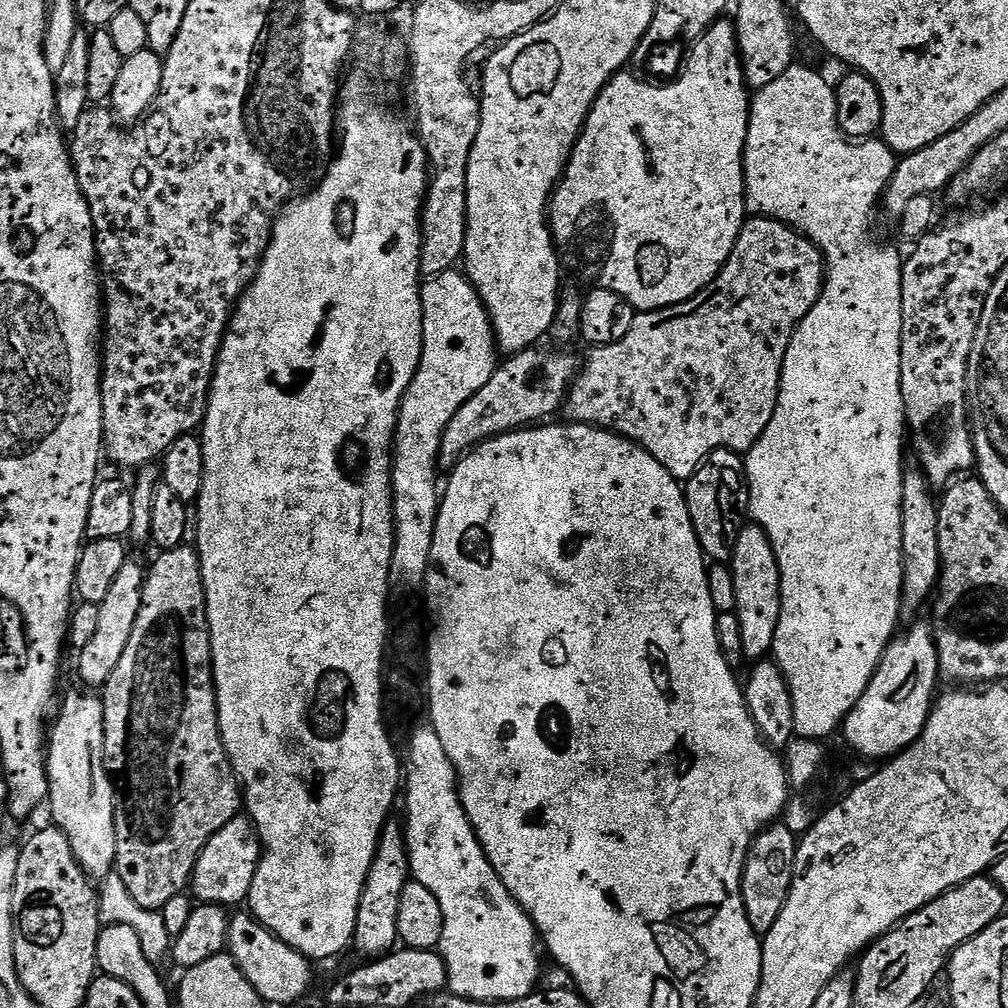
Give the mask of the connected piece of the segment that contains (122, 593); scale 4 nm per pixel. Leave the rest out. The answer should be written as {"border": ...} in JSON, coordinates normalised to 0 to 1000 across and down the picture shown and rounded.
{"border":[[[128,558],[117,565],[117,573],[113,573],[113,581],[109,581],[105,593],[100,597],[97,609],[97,626],[89,641],[78,644],[79,671],[84,675],[86,682],[91,685],[102,684],[103,678],[113,669],[113,661],[117,661],[121,649],[125,645],[125,637],[129,637],[129,629],[133,625],[133,617],[137,613],[137,605],[141,601],[141,585],[145,570],[144,561]]]}

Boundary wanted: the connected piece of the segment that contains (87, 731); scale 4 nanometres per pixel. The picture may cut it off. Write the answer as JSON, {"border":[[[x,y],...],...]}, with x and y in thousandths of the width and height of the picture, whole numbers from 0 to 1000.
{"border":[[[90,686],[67,687],[63,690],[63,699],[56,710],[56,719],[50,722],[46,734],[48,790],[46,800],[52,805],[51,816],[65,827],[69,841],[77,859],[92,875],[102,875],[112,868],[115,859],[115,780],[111,776],[111,767],[103,754],[105,744],[105,724],[103,723],[103,696],[98,689]]]}

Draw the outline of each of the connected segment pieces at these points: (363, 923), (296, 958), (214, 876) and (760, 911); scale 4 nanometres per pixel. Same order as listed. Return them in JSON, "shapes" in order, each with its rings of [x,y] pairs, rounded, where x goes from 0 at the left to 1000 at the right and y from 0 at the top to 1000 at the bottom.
{"shapes":[[[[386,813],[379,824],[373,840],[373,850],[365,864],[355,899],[355,911],[351,919],[349,937],[361,950],[376,950],[386,947],[394,939],[395,899],[399,896],[399,883],[406,876],[405,839],[401,832],[401,818],[396,813]]],[[[249,907],[229,910],[226,917],[225,943],[232,950],[232,954],[236,954],[240,966],[244,966],[248,978],[256,982],[263,997],[294,996],[305,986],[306,979],[310,976],[311,957],[306,949],[280,935]]],[[[245,809],[233,810],[224,815],[224,819],[220,819],[220,823],[216,823],[216,827],[212,827],[212,831],[208,831],[208,835],[204,835],[200,847],[194,852],[188,878],[189,888],[200,897],[241,898],[252,879],[252,867],[258,858],[259,848],[258,828],[253,819]]],[[[777,815],[762,818],[758,824],[746,831],[746,838],[738,856],[738,866],[734,872],[734,882],[740,911],[744,911],[744,919],[751,927],[762,925],[764,919],[772,915],[772,907],[776,907],[776,899],[780,899],[780,891],[788,871],[791,836],[792,829]]]]}

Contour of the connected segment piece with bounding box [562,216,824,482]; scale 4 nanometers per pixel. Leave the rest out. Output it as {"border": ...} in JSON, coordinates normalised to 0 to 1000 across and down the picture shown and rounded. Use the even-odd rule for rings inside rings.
{"border":[[[746,214],[745,216],[739,217],[736,228],[732,232],[732,240],[728,240],[728,248],[724,252],[724,256],[716,264],[716,268],[710,273],[707,278],[700,285],[695,288],[692,292],[688,292],[688,296],[685,296],[681,300],[676,302],[670,302],[664,306],[654,306],[648,310],[635,310],[627,320],[627,326],[625,331],[621,331],[621,335],[617,335],[613,339],[608,341],[596,341],[588,344],[587,349],[580,357],[574,362],[571,370],[571,376],[567,379],[567,384],[563,386],[563,395],[560,398],[560,404],[558,406],[559,412],[568,421],[585,421],[589,425],[599,425],[603,429],[609,429],[613,433],[619,433],[622,437],[628,437],[634,444],[640,444],[641,447],[654,458],[661,467],[667,471],[673,477],[681,478],[687,473],[695,460],[706,451],[707,448],[711,448],[713,444],[720,444],[723,448],[732,448],[735,450],[741,450],[748,441],[752,438],[752,435],[760,427],[760,423],[764,423],[764,415],[768,415],[768,407],[770,406],[770,400],[772,399],[772,391],[774,390],[774,372],[778,366],[778,356],[780,355],[780,347],[784,343],[786,338],[786,332],[790,329],[790,324],[796,319],[796,315],[800,315],[800,312],[804,312],[806,305],[812,300],[813,290],[817,287],[817,254],[814,252],[810,242],[802,237],[801,234],[797,234],[795,230],[791,230],[790,227],[784,225],[782,222],[778,222],[775,218],[768,218],[764,214]]]}

